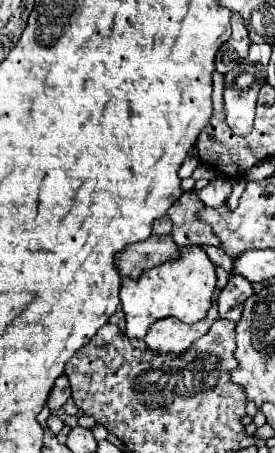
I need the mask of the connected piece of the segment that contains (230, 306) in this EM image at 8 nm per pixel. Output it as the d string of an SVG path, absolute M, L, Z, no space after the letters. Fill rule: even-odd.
M231 276L227 286L217 296L219 316L237 322L243 312L243 302L249 298L249 294L253 294L251 282L245 282L241 276Z

